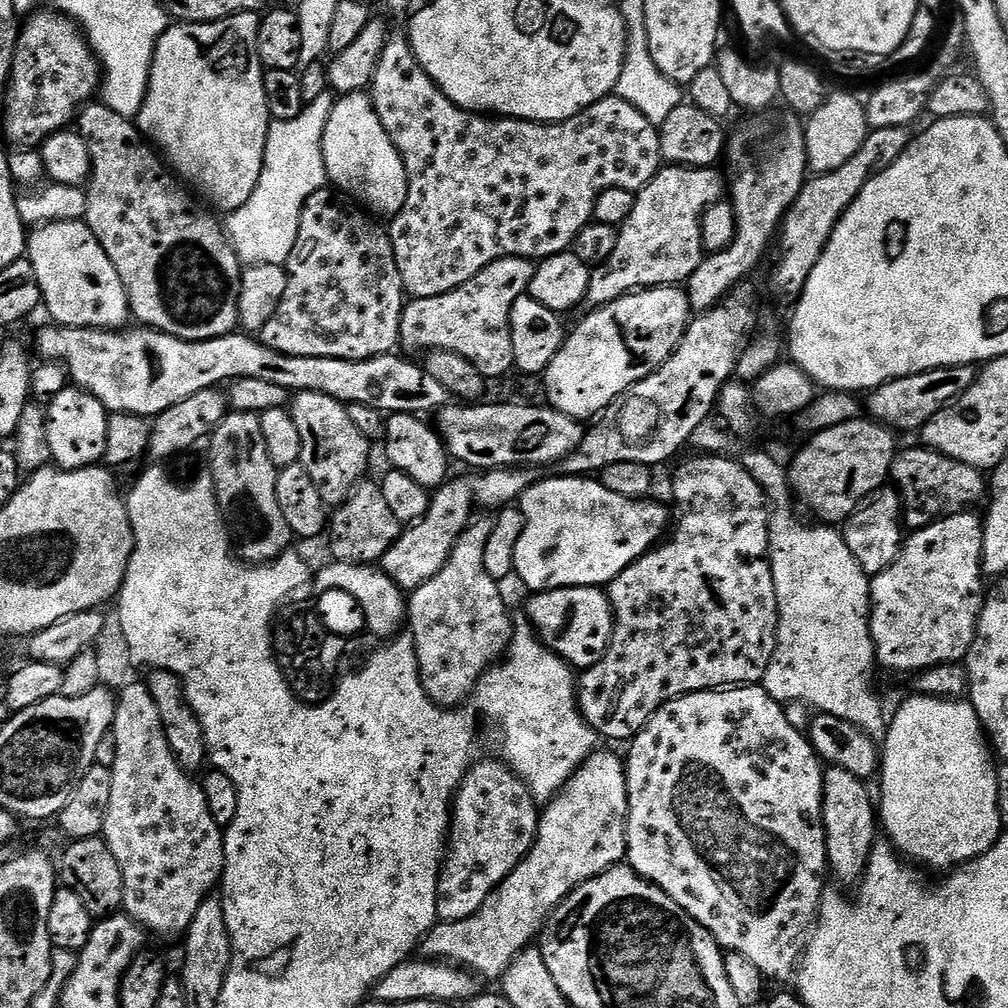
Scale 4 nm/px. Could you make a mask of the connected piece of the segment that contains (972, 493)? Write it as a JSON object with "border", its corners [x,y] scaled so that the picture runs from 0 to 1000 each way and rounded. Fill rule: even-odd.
{"border":[[[924,442],[890,447],[885,455],[883,476],[889,479],[887,487],[893,491],[895,515],[905,526],[917,524],[937,512],[967,505],[967,500],[978,492],[978,472],[973,465],[942,454]]]}

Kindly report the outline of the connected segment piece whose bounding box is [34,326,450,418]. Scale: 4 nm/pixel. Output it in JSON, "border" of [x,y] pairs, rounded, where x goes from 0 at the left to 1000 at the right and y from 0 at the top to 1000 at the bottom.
{"border":[[[146,323],[128,324],[126,327],[51,324],[44,325],[37,331],[36,345],[34,341],[35,352],[37,349],[40,352],[39,356],[44,359],[63,361],[68,378],[74,384],[97,395],[97,399],[101,399],[101,403],[106,405],[108,410],[128,409],[134,413],[154,415],[157,411],[169,407],[169,403],[177,403],[177,399],[185,399],[185,395],[200,387],[239,375],[256,375],[260,379],[272,379],[272,383],[280,383],[292,391],[318,389],[342,403],[358,401],[361,405],[370,405],[373,409],[381,409],[380,411],[425,411],[421,409],[432,411],[446,400],[442,383],[438,383],[435,375],[423,371],[416,360],[408,361],[407,358],[400,357],[405,356],[400,352],[372,353],[366,357],[300,355],[273,349],[271,345],[258,340],[250,331],[231,331],[211,337],[178,337]]]}

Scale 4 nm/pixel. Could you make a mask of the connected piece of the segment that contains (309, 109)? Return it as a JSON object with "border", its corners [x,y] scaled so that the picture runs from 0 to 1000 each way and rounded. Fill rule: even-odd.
{"border":[[[322,93],[310,103],[303,103],[296,117],[267,122],[256,185],[252,185],[252,192],[248,192],[246,199],[224,218],[226,239],[239,263],[285,263],[288,248],[296,240],[296,224],[308,192],[326,182],[320,161],[320,129],[330,102],[330,96]]]}

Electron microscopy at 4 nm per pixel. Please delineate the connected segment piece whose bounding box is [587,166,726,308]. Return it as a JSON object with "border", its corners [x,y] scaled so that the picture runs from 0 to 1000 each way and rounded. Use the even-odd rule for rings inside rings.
{"border":[[[659,165],[643,184],[630,191],[629,208],[625,208],[625,216],[614,223],[613,244],[609,244],[609,252],[601,256],[599,262],[592,262],[586,267],[587,275],[583,285],[582,301],[587,306],[596,306],[613,296],[622,294],[625,290],[633,290],[641,286],[661,286],[675,284],[687,275],[688,268],[698,258],[700,253],[696,240],[694,215],[709,202],[715,201],[720,194],[720,183],[710,172],[709,166],[677,167],[674,165]]]}

